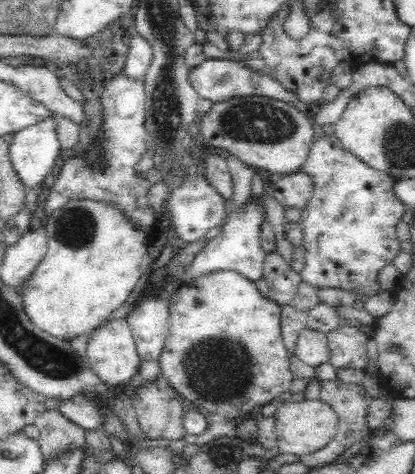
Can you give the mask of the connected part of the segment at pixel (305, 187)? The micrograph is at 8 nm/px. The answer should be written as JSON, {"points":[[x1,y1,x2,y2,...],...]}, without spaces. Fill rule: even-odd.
{"points":[[304,172,282,176,274,183,274,196,285,208,304,209,313,196,312,178]]}

